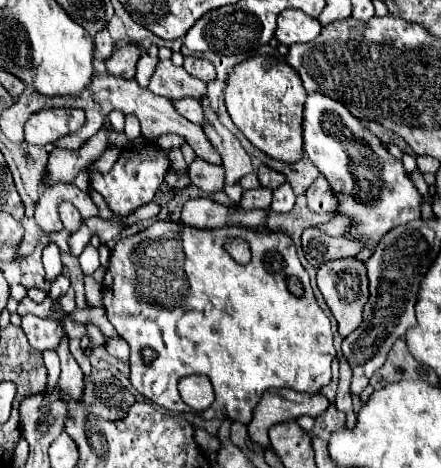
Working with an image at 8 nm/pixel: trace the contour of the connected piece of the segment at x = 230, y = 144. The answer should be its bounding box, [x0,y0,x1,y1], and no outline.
[199,96,253,182]

